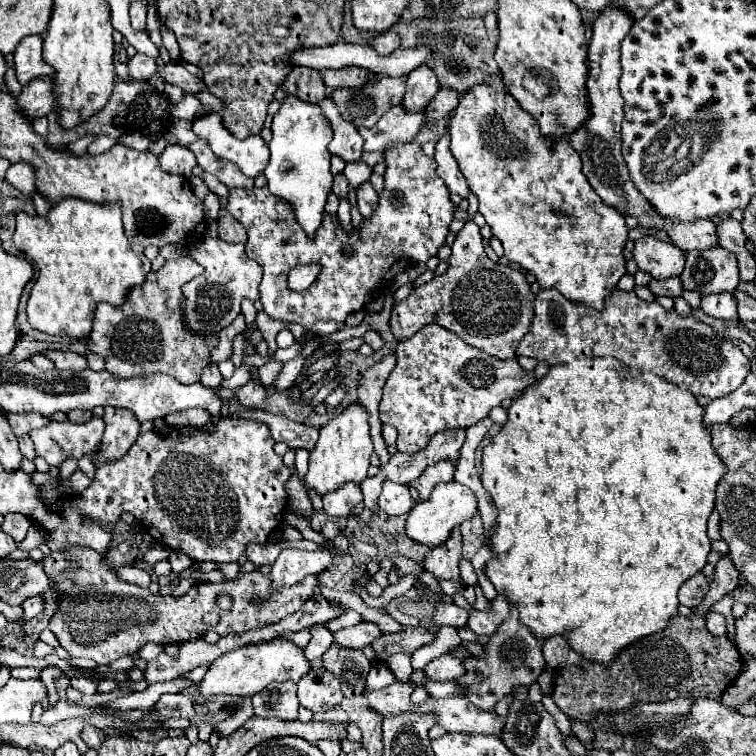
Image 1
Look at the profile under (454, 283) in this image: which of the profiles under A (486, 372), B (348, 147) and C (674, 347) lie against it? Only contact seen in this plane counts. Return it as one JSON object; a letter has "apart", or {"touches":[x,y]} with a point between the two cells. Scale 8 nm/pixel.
{"A":{"touches":[459,337]},"B":"apart","C":{"touches":[529,327]}}

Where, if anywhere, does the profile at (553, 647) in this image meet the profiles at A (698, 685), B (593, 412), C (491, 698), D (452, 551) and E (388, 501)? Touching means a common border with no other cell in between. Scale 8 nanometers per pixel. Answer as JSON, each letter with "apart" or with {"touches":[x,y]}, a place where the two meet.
{"A":{"touches":[568,665]},"B":{"touches":[566,642]},"C":{"touches":[543,655]},"D":"apart","E":"apart"}

